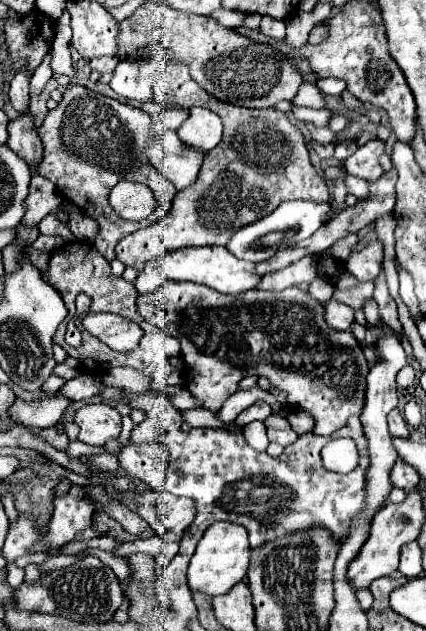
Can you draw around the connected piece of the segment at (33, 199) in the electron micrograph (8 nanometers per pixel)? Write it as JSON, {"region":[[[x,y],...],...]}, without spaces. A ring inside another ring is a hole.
{"region":[[[34,175],[30,183],[30,195],[26,199],[26,215],[22,223],[40,223],[48,213],[56,211],[62,203],[56,185],[52,185],[46,177]]]}

